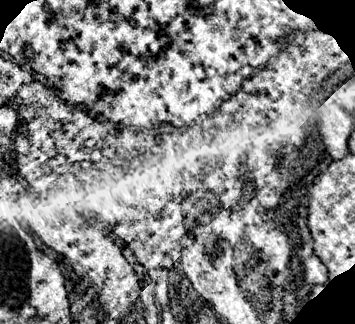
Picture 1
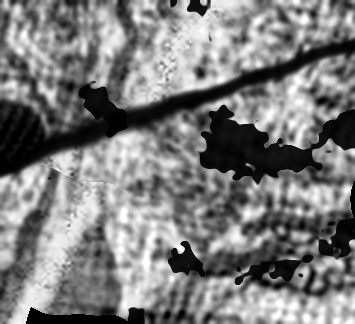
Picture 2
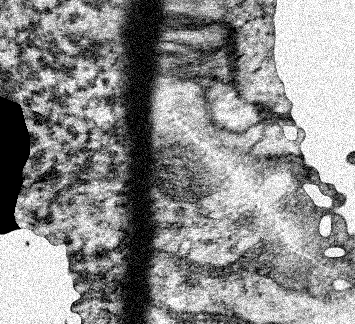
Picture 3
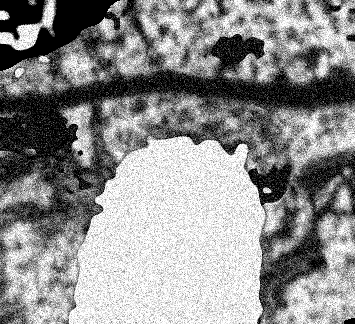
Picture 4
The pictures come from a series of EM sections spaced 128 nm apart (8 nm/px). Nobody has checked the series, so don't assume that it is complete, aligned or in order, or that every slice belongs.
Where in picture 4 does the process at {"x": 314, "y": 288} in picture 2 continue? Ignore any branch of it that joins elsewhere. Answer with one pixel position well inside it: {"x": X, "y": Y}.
{"x": 342, "y": 199}

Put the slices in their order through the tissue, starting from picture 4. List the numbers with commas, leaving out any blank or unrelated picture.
4, 1, 2, 3

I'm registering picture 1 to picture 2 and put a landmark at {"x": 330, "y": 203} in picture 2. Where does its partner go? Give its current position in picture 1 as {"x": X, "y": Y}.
{"x": 284, "y": 74}

